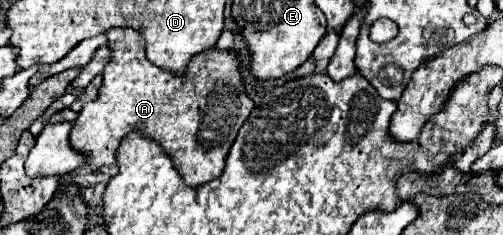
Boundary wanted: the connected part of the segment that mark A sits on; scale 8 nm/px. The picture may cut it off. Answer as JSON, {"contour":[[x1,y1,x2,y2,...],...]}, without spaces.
{"contour":[[112,28,108,30,108,46,112,48,112,60,106,64,102,76,104,82,100,86,98,98,88,102,70,132,70,142,76,150,88,154,88,164,98,170,100,166,108,166,116,160,116,150,120,146,120,140,130,134,132,130,142,130,148,136,152,136,160,146,172,156,176,162,184,182,188,186,200,186,214,178,218,178,224,170,226,154,240,130,240,126,246,122,250,112,254,110,254,102,246,94,244,78,240,72,240,56,230,50,210,48,204,50,188,62,184,74,172,74,170,70,164,70,156,64,152,64,146,56,146,40,140,34,140,30,134,28]]}

